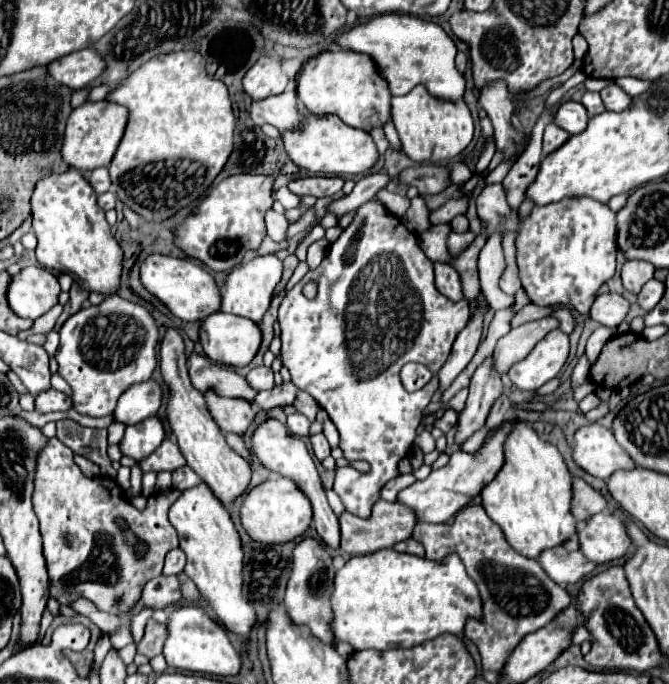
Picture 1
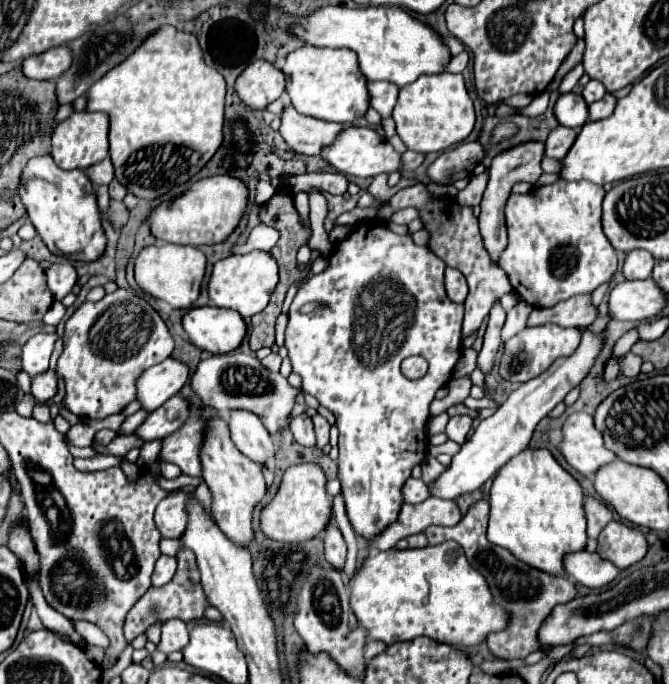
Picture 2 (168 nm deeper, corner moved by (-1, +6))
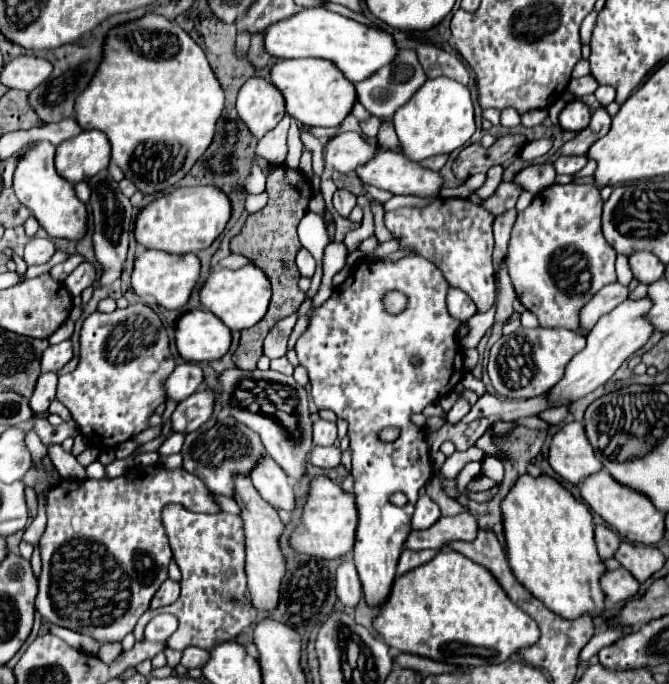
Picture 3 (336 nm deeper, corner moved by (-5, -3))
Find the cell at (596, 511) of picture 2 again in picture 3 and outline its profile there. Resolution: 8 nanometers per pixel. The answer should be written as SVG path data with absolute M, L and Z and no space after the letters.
M596 526L596 544L598 544L598 554L602 558L614 558L620 542L622 542L620 536L612 528Z

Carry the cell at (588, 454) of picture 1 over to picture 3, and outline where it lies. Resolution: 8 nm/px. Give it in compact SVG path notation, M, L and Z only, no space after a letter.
M566 422L554 434L548 450L548 462L554 472L570 484L580 484L582 478L600 470L600 462L594 456L592 446L586 442L582 422Z

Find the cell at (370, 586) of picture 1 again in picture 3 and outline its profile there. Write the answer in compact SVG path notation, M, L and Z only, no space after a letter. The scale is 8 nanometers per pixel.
M456 550L438 552L426 566L418 566L418 570L396 578L386 604L380 608L374 620L374 628L396 652L418 654L452 666L502 664L518 650L524 650L540 640L536 622L508 598L492 572Z

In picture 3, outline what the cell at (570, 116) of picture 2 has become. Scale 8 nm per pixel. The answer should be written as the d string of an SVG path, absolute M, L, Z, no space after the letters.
M572 100L560 112L560 126L570 132L580 132L590 124L590 108L582 100Z

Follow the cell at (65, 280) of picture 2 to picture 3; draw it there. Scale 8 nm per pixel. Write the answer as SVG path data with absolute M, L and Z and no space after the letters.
M82 262L68 278L66 278L66 288L70 290L72 296L80 296L82 290L86 290L88 286L92 286L92 282L96 280L96 268L90 262Z

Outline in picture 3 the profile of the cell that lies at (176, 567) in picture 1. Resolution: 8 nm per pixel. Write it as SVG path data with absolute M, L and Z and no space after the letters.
M166 580L166 582L158 588L158 592L154 594L150 608L156 610L156 608L162 608L162 606L168 606L168 604L176 602L178 596L180 596L180 584Z

